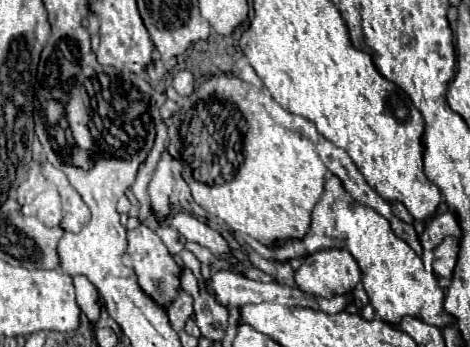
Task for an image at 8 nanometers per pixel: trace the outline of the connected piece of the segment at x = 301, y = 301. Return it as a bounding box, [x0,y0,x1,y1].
[212,270,352,314]

